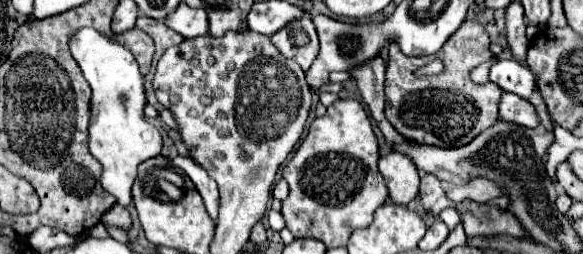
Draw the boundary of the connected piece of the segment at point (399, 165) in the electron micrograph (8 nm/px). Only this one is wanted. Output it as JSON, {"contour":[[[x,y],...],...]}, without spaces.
{"contour":[[[390,151],[388,155],[380,157],[380,173],[394,203],[408,205],[418,195],[420,177],[410,157],[398,151]]]}

